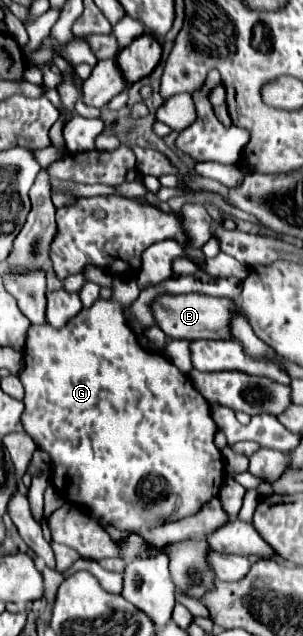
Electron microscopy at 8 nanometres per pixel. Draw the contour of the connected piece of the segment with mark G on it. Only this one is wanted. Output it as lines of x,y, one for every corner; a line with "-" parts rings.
112,278
112,298
104,300
98,298
94,306
82,308
80,314
76,314
66,326
54,328
50,324
42,326
30,326
28,336
26,336
26,348
24,348
24,368
20,372
20,380
24,384
24,412
22,412
22,426
24,432
34,440
36,448
44,450
50,460
52,460
52,484
60,492
60,496
76,506
86,508
94,518
112,524
118,530
126,528
140,528
144,526
146,520
152,520
152,516
158,522
176,522
182,518
188,518
190,514
196,514
210,498
218,498
218,492
224,484
224,462
222,462
222,452
214,444
216,436
216,422
212,420
210,414
210,404
198,390
194,390
190,378
182,374
166,356
158,352
150,352
140,346
136,340
132,328
126,324
124,310
138,298
140,288
136,280
126,280
126,278

